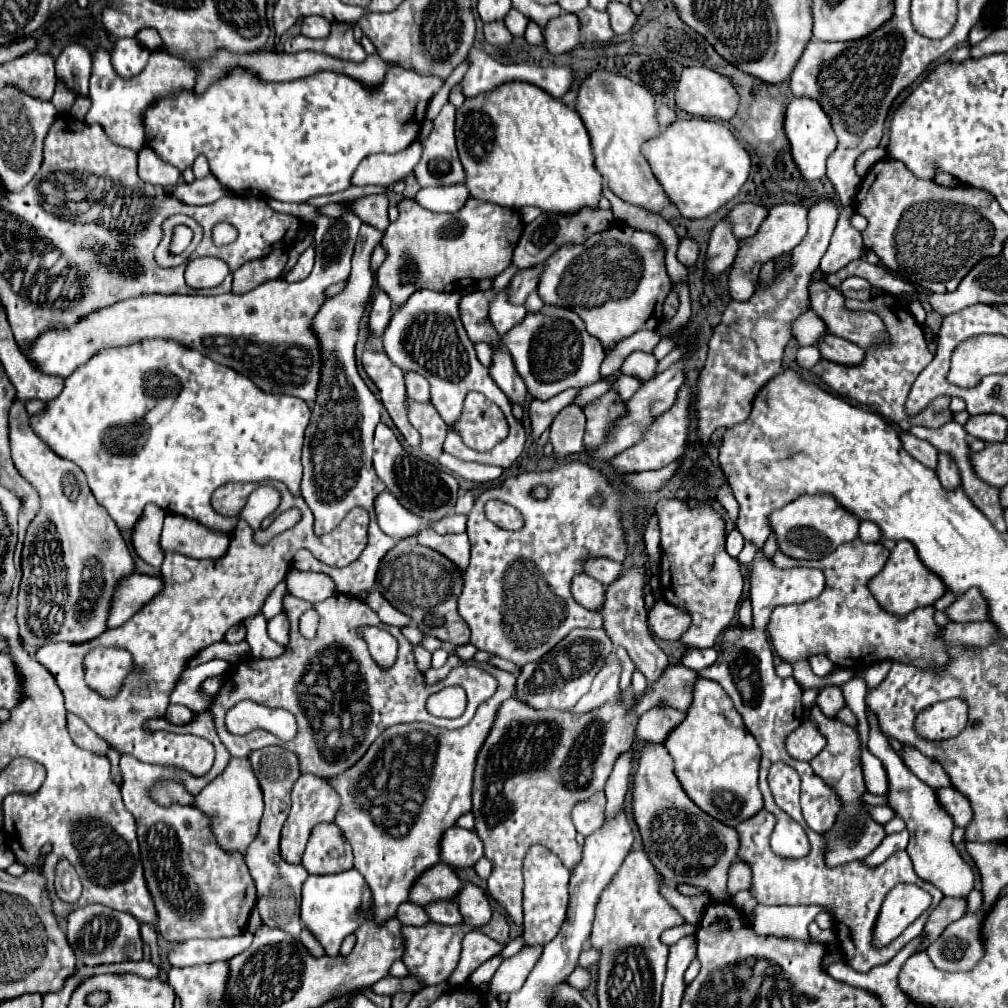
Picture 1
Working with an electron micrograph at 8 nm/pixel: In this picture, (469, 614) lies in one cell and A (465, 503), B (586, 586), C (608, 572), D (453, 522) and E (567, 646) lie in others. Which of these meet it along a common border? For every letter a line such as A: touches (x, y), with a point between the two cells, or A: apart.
A: touches (471, 507)
B: touches (576, 600)
C: touches (598, 558)
D: touches (466, 523)
E: touches (560, 640)

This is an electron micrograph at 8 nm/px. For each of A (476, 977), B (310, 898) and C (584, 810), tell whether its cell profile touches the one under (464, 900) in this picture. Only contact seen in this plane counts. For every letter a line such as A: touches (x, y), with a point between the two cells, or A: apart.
A: apart
B: apart
C: apart

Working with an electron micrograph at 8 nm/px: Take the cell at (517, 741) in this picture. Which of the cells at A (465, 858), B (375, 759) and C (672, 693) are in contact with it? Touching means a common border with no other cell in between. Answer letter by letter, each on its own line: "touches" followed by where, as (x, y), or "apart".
A: touches (481, 841)
B: touches (480, 750)
C: touches (636, 706)

